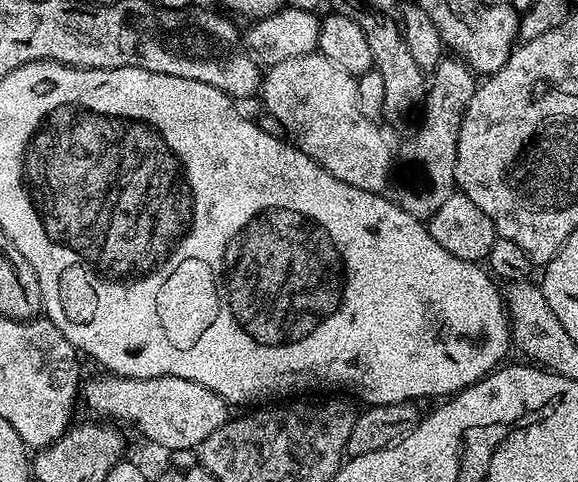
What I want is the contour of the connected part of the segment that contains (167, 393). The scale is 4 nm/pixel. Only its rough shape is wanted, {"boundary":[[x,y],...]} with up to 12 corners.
{"boundary":[[99,374],[82,404],[164,448],[199,449],[230,408],[186,378]]}

